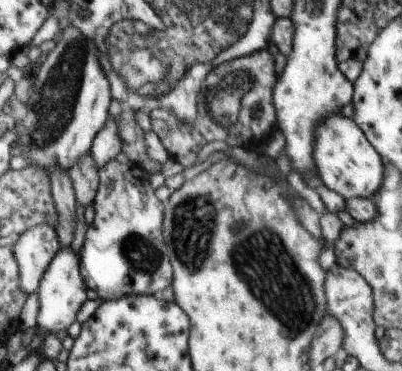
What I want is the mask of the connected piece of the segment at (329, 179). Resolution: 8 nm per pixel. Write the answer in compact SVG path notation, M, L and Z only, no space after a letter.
M332 115L328 123L320 122L315 141L315 164L325 184L336 193L350 198L370 198L383 186L386 163L372 145L354 117Z

